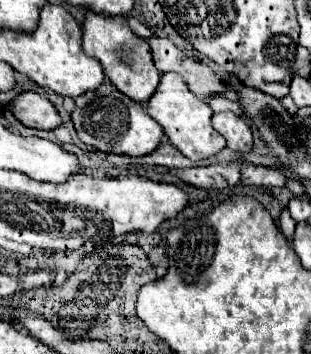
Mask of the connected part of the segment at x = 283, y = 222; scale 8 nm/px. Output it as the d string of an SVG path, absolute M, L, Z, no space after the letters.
M283 208L283 212L281 212L279 226L281 226L281 232L287 236L287 240L291 242L293 240L293 230L295 230L295 220L291 218L291 214L289 214L287 208Z

